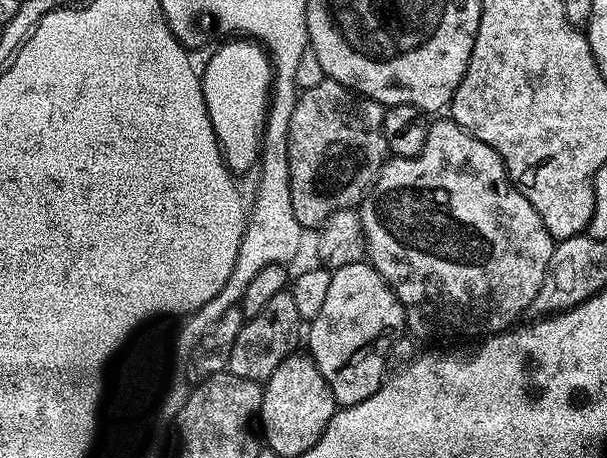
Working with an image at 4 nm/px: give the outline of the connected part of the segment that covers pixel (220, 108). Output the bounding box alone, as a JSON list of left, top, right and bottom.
[202,37,274,173]

